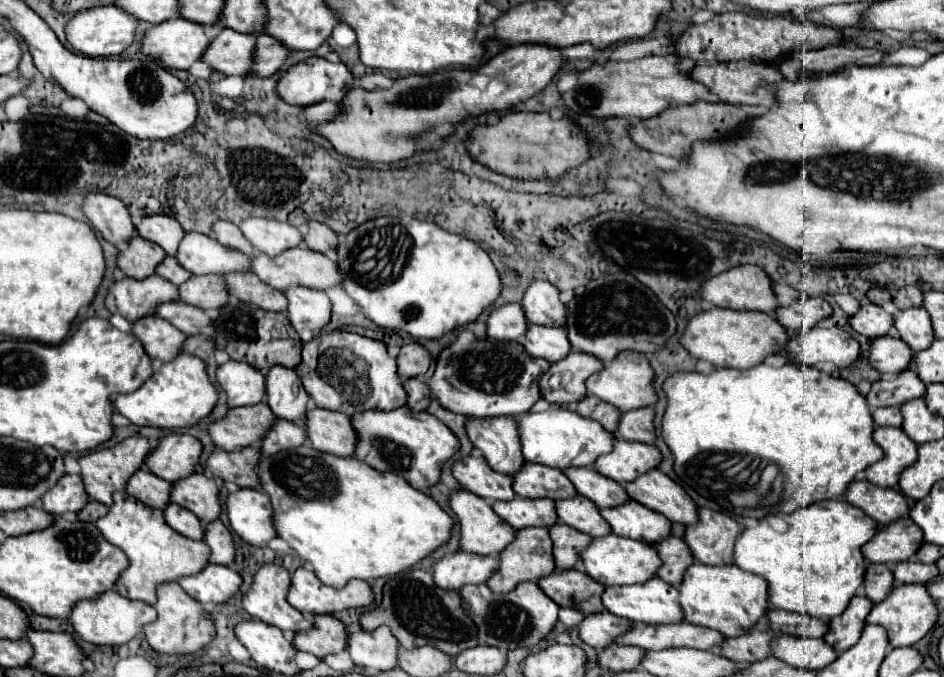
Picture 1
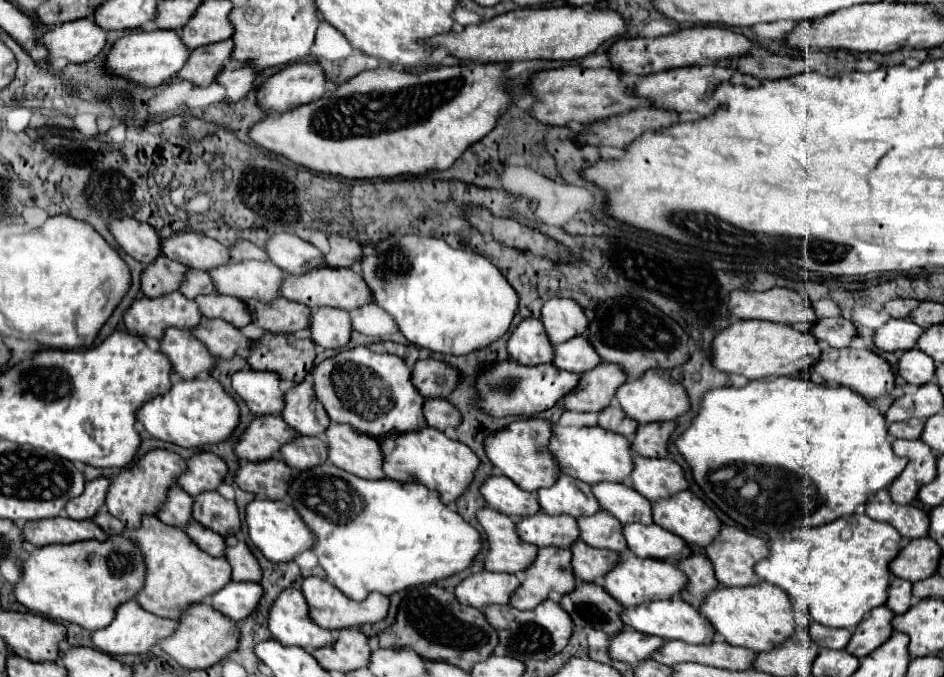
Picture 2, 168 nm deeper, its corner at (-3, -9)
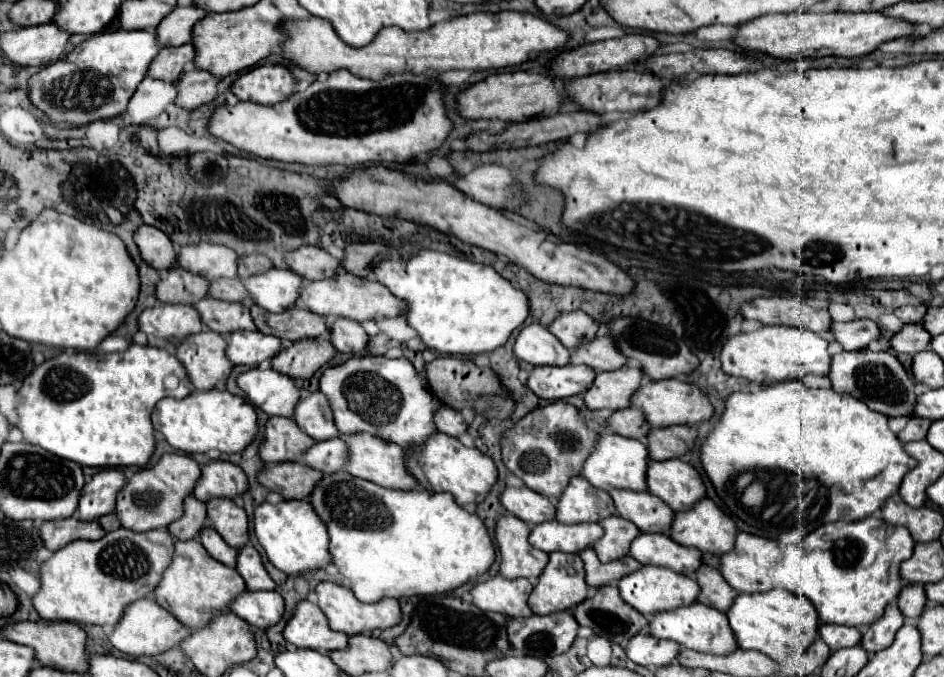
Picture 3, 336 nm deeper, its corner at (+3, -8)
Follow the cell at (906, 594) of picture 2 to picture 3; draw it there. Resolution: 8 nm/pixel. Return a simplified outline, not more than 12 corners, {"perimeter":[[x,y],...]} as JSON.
{"perimeter":[[904,584],[898,608],[906,618],[918,618],[926,604],[922,584]]}

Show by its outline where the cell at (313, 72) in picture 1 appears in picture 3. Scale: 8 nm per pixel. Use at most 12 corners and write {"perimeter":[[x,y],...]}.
{"perimeter":[[264,64],[242,74],[240,102],[274,106],[294,94],[288,66]]}

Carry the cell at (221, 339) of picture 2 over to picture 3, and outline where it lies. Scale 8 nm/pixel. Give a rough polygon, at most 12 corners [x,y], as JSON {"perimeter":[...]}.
{"perimeter":[[258,330],[230,334],[226,358],[258,366],[282,348],[282,340]]}

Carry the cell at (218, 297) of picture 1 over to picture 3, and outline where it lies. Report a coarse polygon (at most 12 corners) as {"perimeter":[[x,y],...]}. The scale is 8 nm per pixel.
{"perimeter":[[214,298],[194,302],[202,324],[226,336],[254,330],[250,306]]}

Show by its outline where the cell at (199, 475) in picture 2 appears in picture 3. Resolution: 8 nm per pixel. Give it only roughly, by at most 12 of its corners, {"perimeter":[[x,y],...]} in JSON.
{"perimeter":[[226,460],[202,466],[194,496],[234,498],[248,488],[240,466]]}

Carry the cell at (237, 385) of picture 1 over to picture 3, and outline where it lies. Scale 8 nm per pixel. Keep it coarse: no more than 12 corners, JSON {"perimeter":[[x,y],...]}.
{"perimeter":[[274,368],[236,378],[252,406],[292,416],[300,400],[294,380]]}

